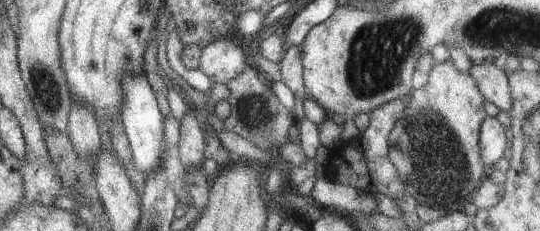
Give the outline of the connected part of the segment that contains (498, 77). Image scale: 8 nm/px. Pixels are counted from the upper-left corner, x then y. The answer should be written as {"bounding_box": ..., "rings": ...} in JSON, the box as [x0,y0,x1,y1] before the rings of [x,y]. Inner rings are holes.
{"bounding_box":[469,63,512,112],"rings":[[[478,63],[469,68],[472,80],[476,82],[476,90],[485,101],[491,102],[504,112],[509,111],[512,99],[506,74],[495,63]]]}

